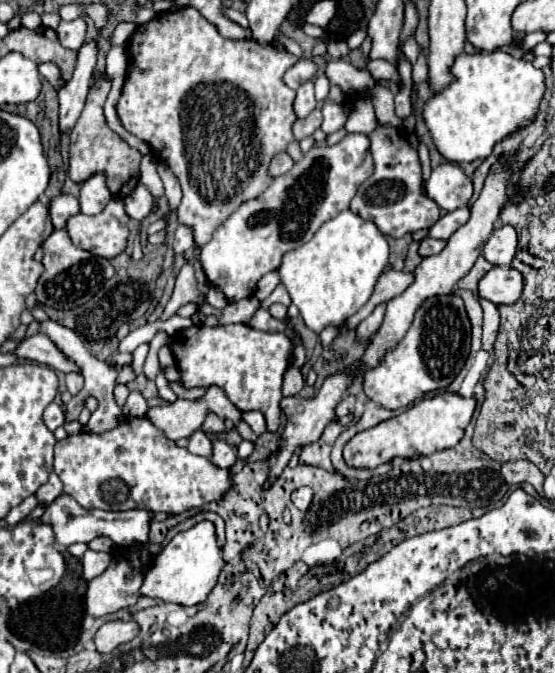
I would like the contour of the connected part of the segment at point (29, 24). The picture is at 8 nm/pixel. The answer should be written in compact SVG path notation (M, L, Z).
M25 11L21 15L21 25L27 29L39 29L41 27L41 17L37 11Z

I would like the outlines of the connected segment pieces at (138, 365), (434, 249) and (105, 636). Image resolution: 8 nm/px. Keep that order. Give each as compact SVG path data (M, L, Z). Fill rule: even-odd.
M147 343L139 345L139 347L133 351L133 369L135 369L137 375L141 375L141 371L143 371L143 363L145 363L147 351L149 351L149 345L147 345Z
M425 237L421 243L419 243L419 255L421 257L429 257L429 255L437 255L447 243L441 241L441 239L433 239L433 237Z
M107 621L95 635L95 645L99 653L111 653L115 647L131 641L139 633L135 621Z

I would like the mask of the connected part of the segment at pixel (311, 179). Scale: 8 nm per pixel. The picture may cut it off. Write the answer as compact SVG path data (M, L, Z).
M351 133L351 135L345 135L345 139L339 141L337 145L329 147L323 143L323 145L311 147L311 151L307 151L305 157L299 163L295 163L289 173L275 177L275 181L263 195L243 203L223 225L217 227L217 231L213 233L213 239L205 247L201 247L199 259L201 259L201 267L209 285L219 287L225 293L227 301L231 303L251 297L255 293L257 281L265 273L277 271L281 265L281 257L287 251L301 247L305 241L309 241L317 233L317 229L325 221L349 209L349 203L353 195L357 193L357 187L371 173L373 173L373 159L369 153L369 139L365 135Z

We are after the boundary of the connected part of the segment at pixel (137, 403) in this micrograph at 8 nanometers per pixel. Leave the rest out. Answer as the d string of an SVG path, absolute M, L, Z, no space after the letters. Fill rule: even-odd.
M131 391L125 405L123 405L123 415L125 417L145 417L147 415L147 401L139 391Z

